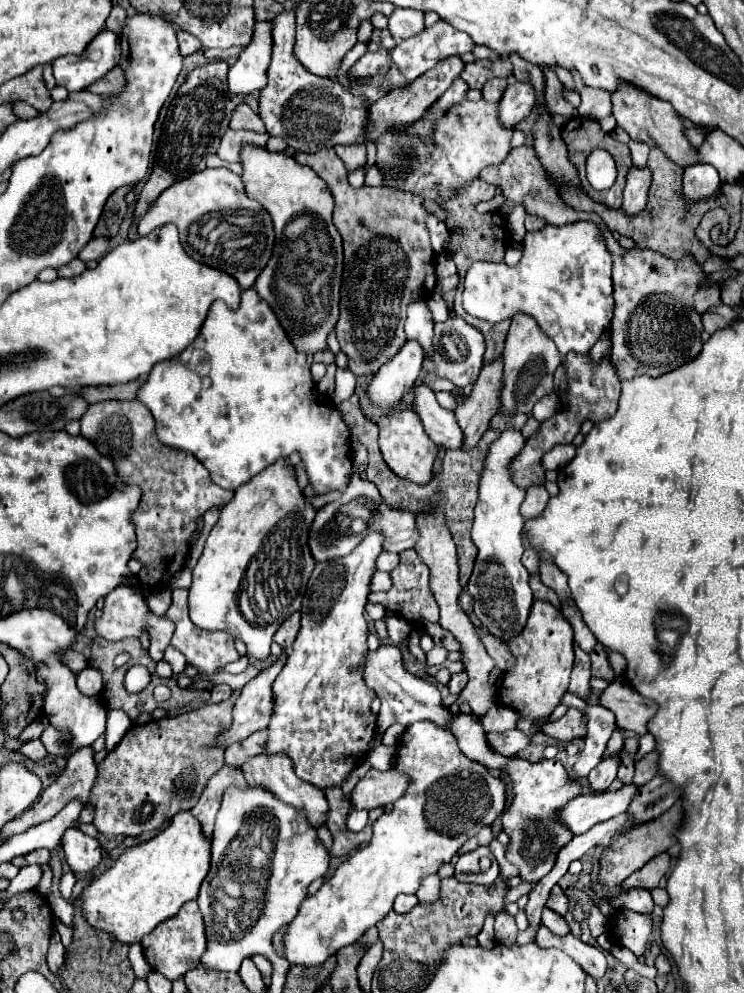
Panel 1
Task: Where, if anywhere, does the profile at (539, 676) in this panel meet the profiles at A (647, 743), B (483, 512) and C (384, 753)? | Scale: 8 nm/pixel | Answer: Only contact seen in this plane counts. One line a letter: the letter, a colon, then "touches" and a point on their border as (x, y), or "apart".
A: apart
B: touches (525, 623)
C: apart

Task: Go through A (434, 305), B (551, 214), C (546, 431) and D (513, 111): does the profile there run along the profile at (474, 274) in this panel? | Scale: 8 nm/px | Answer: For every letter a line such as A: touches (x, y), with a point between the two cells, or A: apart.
A: apart
B: touches (575, 221)
C: touches (576, 353)
D: apart

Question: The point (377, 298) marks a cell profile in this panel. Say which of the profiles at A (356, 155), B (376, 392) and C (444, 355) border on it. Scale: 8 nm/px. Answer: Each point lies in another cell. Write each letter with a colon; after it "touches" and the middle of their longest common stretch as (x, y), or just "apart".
A: touches (341, 162)
B: touches (391, 357)
C: apart

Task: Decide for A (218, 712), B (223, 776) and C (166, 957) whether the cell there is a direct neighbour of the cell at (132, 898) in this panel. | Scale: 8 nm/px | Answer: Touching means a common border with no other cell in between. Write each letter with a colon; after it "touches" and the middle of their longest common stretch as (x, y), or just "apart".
A: touches (179, 812)
B: touches (199, 824)
C: touches (168, 918)

